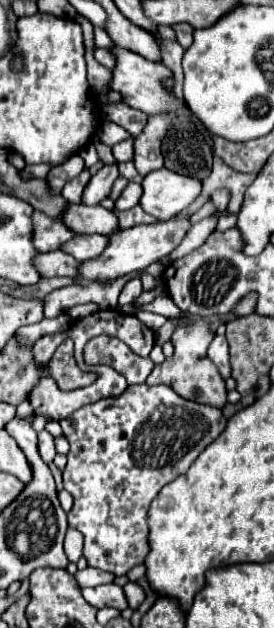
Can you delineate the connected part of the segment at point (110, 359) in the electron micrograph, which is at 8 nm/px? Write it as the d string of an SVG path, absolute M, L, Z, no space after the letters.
M112 336L92 338L84 348L87 364L106 364L126 378L128 384L142 384L154 368L150 358L136 356L122 340Z

